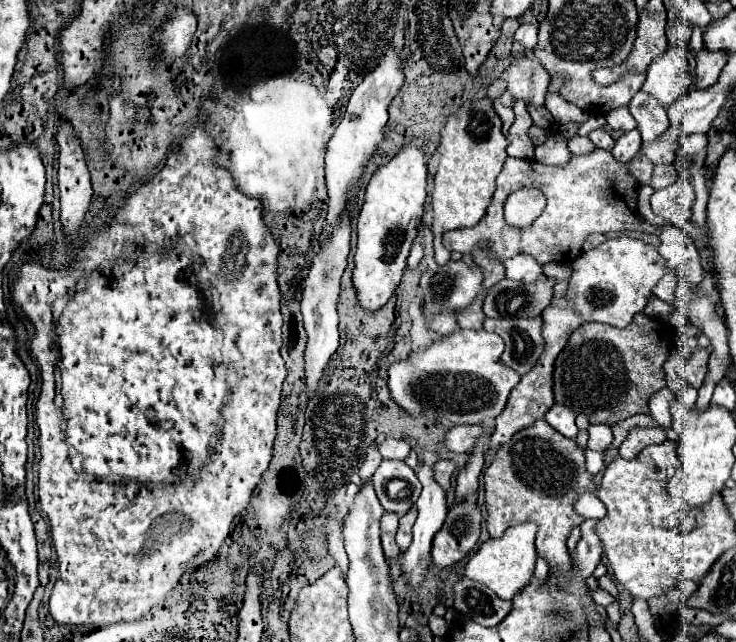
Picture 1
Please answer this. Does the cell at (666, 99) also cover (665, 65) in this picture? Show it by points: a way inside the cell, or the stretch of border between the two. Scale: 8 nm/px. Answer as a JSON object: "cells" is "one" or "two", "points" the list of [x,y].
{"cells":"one","points":[[666,82]]}

